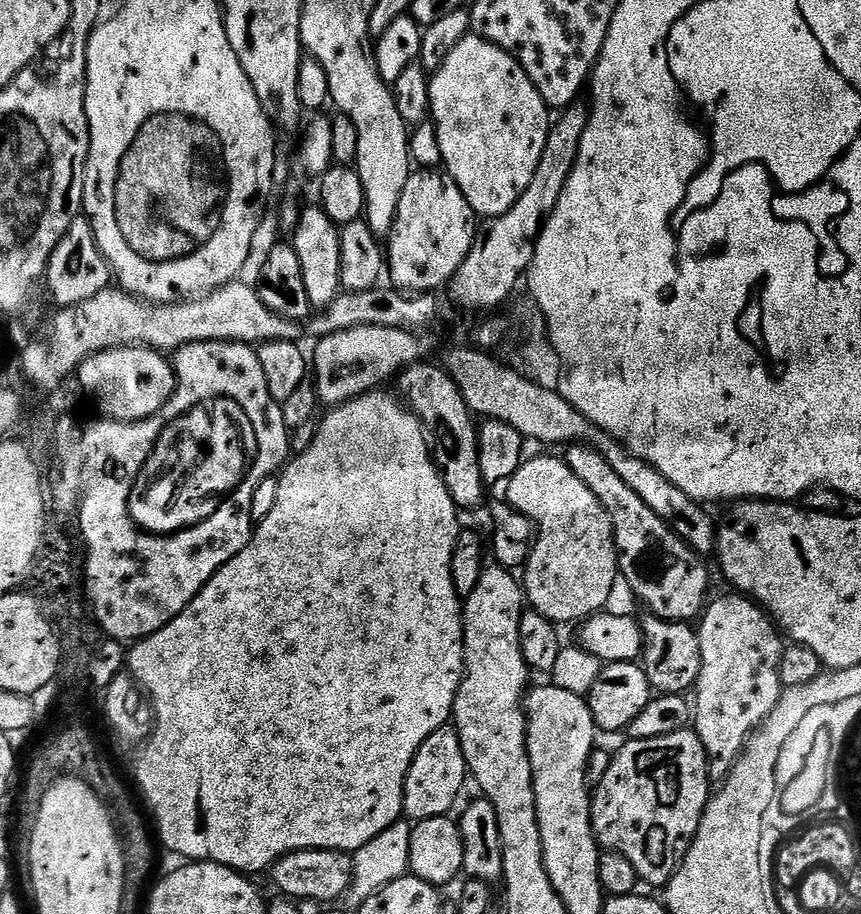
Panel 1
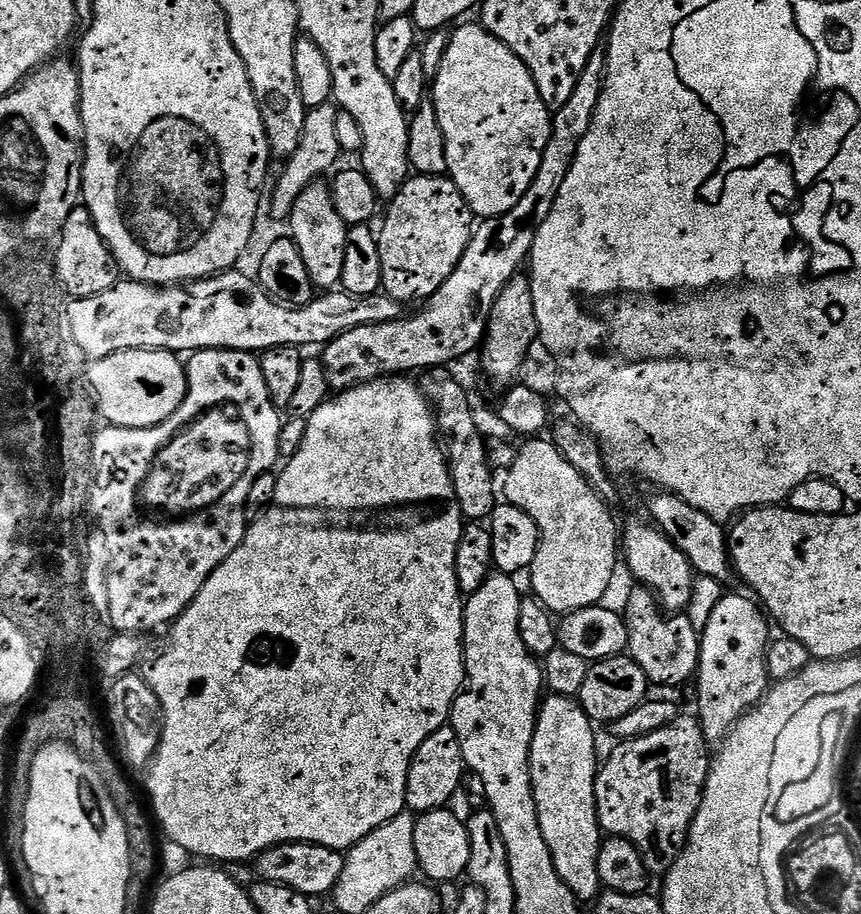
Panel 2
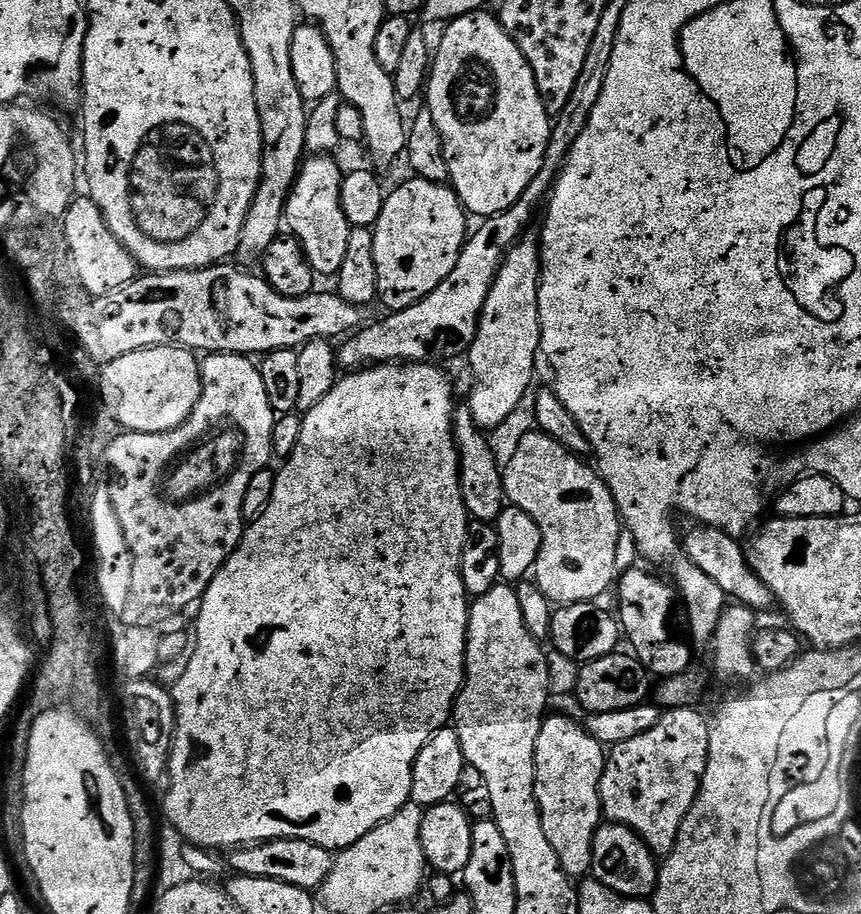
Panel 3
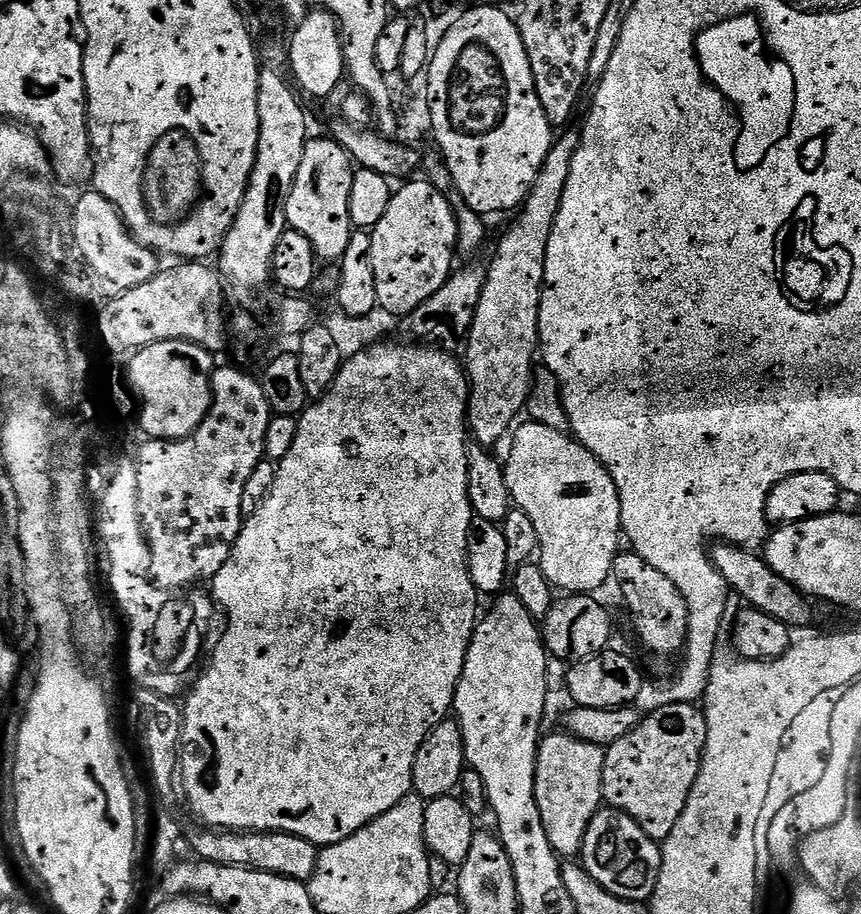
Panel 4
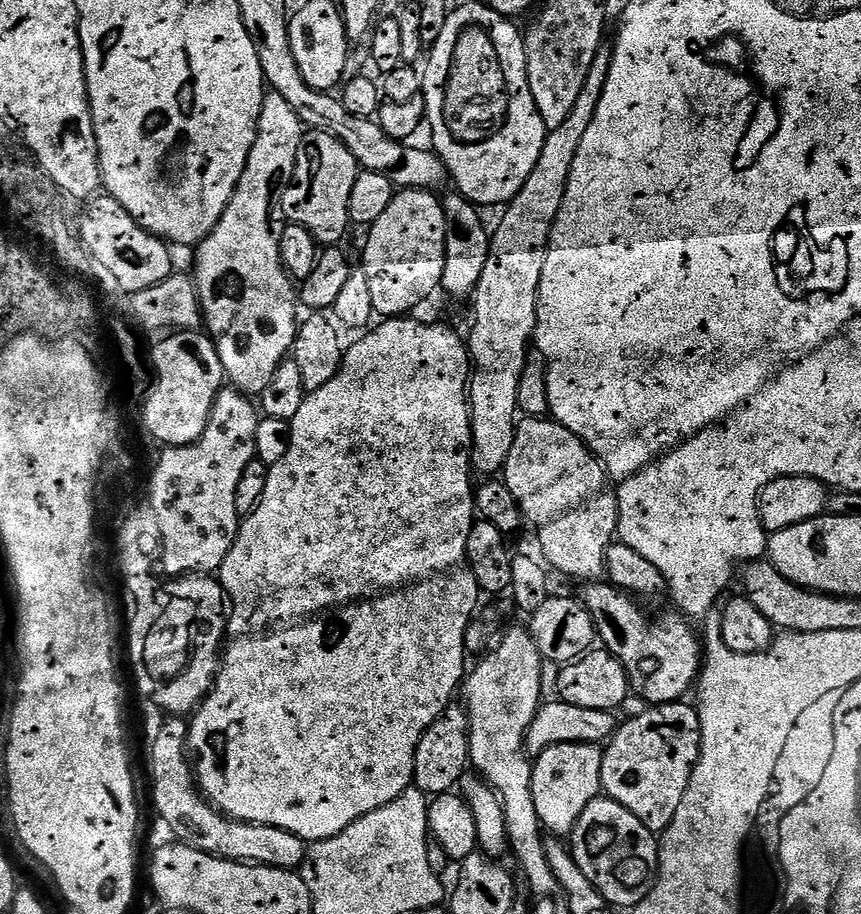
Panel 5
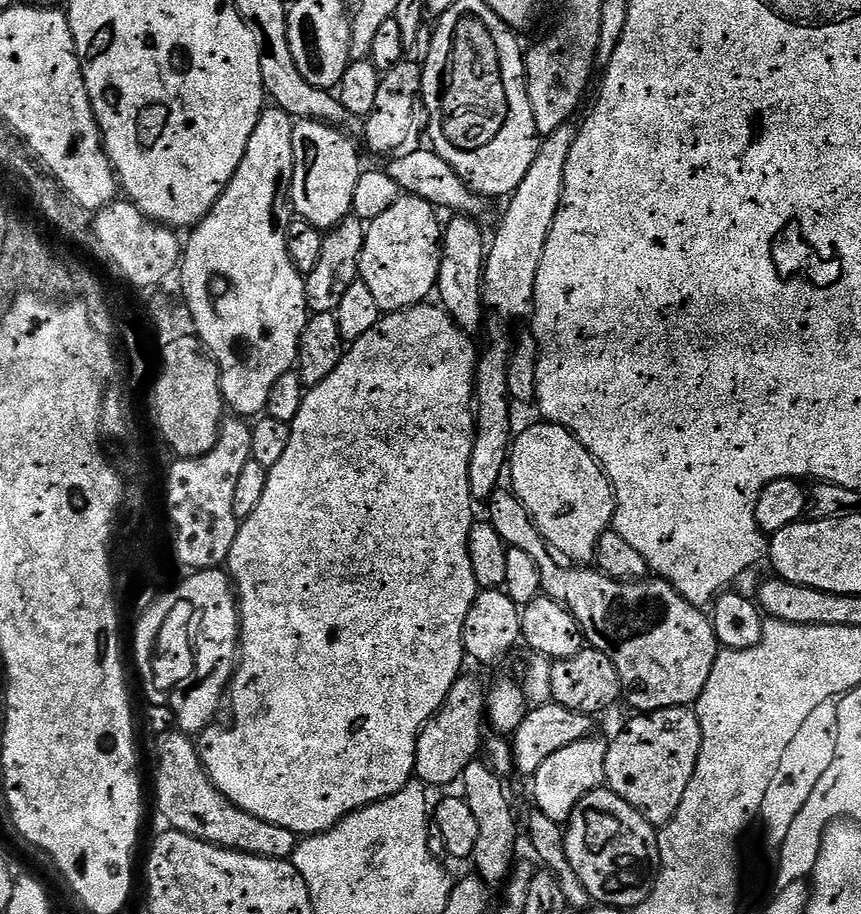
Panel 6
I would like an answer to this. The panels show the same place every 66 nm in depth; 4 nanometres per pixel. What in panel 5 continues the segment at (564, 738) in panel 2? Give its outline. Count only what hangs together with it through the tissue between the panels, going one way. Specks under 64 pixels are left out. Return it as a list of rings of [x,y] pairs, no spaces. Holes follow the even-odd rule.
[[[559,744],[546,749],[541,756],[535,757],[532,765],[532,797],[534,810],[538,810],[538,818],[545,833],[556,838],[571,837],[582,810],[586,810],[586,806],[590,806],[590,802],[601,795],[603,761],[604,748],[598,744]]]

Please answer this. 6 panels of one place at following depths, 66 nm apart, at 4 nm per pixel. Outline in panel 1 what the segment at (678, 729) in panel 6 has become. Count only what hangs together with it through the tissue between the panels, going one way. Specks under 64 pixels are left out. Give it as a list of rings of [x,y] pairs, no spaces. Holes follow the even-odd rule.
[[[691,727],[674,734],[662,734],[662,738],[628,740],[620,753],[608,764],[600,785],[592,792],[592,829],[596,842],[605,853],[617,852],[634,866],[637,877],[657,890],[672,881],[673,874],[690,850],[692,840],[700,825],[702,814],[710,799],[710,773],[706,750]]]

